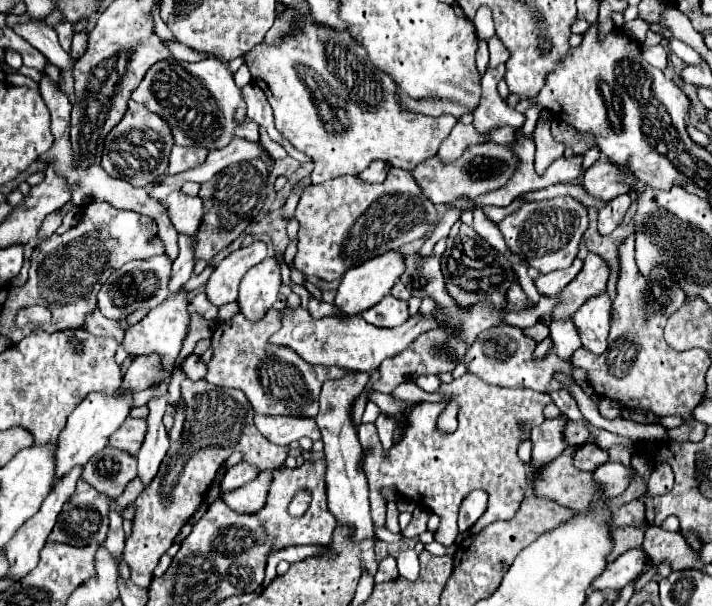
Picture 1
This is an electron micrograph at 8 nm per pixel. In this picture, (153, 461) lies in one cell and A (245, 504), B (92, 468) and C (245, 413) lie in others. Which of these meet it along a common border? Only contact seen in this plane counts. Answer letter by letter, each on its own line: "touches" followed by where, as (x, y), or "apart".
A: apart
B: touches (137, 466)
C: touches (159, 466)

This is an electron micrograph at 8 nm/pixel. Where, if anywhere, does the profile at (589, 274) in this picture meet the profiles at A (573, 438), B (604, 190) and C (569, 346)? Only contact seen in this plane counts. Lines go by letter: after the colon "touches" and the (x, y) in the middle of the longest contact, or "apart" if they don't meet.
A: apart
B: apart
C: touches (562, 318)

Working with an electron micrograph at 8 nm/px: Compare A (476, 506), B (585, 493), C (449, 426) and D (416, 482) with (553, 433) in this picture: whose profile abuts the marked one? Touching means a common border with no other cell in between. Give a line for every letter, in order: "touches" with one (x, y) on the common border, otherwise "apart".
A: apart
B: touches (544, 467)
C: apart
D: touches (525, 479)

